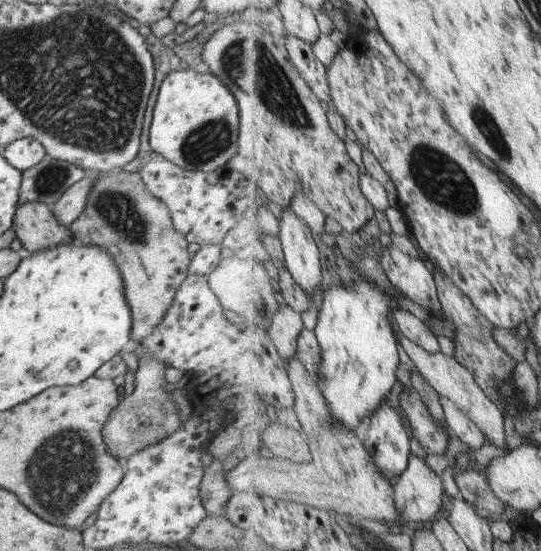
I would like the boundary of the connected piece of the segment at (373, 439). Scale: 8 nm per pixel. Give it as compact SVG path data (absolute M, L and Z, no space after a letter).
M387 399L387 405L371 417L366 436L364 444L369 457L373 457L385 479L394 485L409 469L411 459L412 437L409 437L404 414Z

